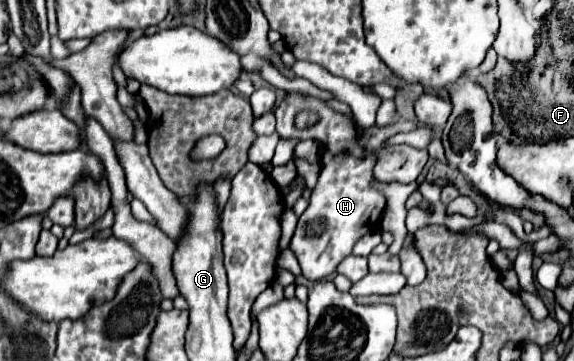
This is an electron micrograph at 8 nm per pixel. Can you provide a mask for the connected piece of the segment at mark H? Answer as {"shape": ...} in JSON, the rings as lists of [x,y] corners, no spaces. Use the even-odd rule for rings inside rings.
{"shape":[[[287,93],[283,103],[275,111],[277,133],[283,139],[315,139],[323,145],[319,181],[311,191],[309,207],[299,217],[295,235],[291,239],[291,251],[295,253],[301,273],[309,281],[321,281],[333,277],[339,261],[351,255],[353,245],[363,235],[371,233],[371,221],[377,221],[385,209],[385,197],[371,189],[375,153],[367,153],[357,143],[357,133],[349,117],[329,109],[323,101],[305,93]],[[301,111],[313,111],[319,115],[319,123],[313,129],[297,129],[295,115]]]}

